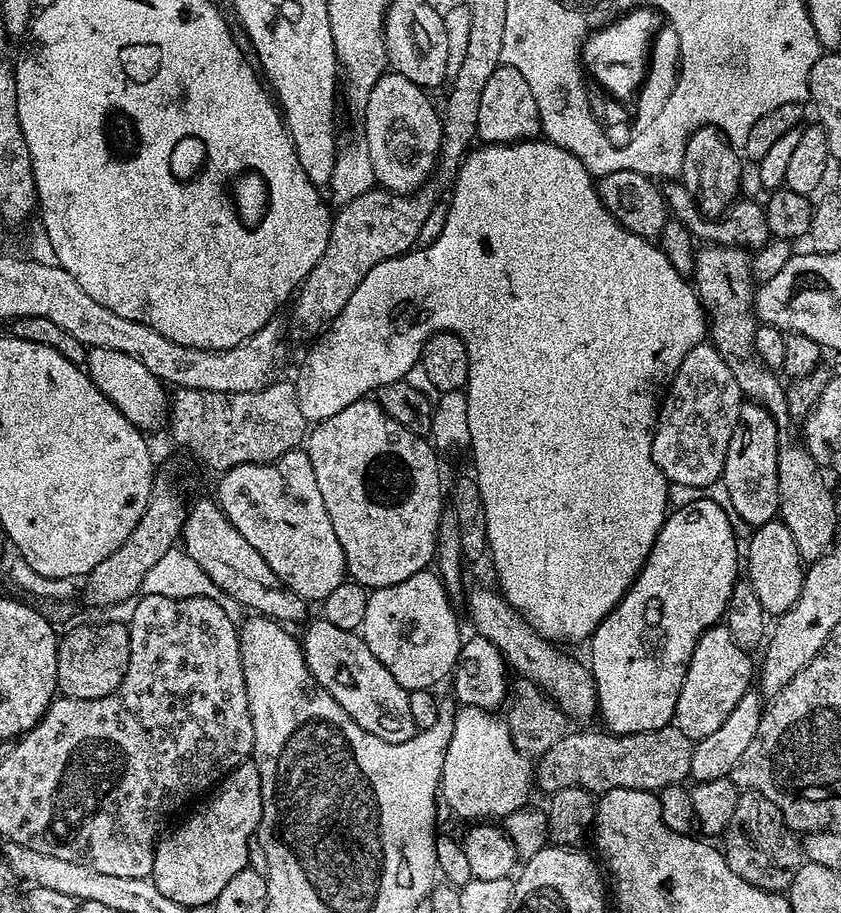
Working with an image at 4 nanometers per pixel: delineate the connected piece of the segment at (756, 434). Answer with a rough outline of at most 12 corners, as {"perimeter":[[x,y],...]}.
{"perimeter":[[741,403],[722,482],[752,530],[780,515],[780,434]]}

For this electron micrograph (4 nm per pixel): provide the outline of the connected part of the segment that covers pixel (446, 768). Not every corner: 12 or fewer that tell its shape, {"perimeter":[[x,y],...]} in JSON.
{"perimeter":[[463,705],[441,795],[469,820],[529,803],[534,768],[507,723]]}

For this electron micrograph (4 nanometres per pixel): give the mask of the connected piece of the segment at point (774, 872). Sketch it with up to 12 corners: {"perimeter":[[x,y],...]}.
{"perimeter":[[741,791],[722,851],[750,886],[787,893],[801,841],[778,806]]}

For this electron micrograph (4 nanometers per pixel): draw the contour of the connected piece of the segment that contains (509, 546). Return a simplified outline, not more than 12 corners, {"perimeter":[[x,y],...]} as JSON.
{"perimeter":[[473,147],[294,377],[468,351],[498,591],[587,641],[670,511],[710,324],[574,154]]}

